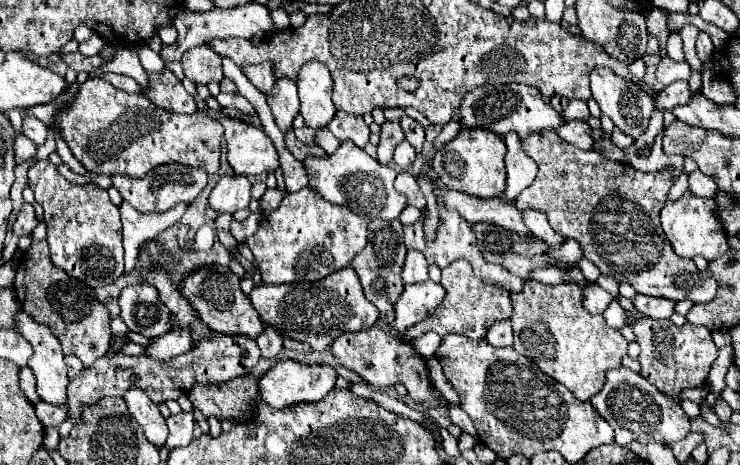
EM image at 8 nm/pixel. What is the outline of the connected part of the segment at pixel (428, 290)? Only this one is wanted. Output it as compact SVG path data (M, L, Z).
M427 280L421 284L405 286L403 294L395 304L395 330L405 342L411 342L407 328L425 320L443 302L443 286L439 282Z

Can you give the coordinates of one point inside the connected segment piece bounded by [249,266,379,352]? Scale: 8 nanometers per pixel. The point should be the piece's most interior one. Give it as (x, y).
(316, 313)

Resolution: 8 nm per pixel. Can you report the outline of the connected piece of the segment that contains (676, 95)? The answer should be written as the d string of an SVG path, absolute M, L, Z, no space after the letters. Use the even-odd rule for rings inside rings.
M679 80L679 82L673 82L673 84L665 86L663 92L659 92L659 96L655 98L655 108L659 112L671 112L675 106L687 104L689 98L691 98L689 84Z

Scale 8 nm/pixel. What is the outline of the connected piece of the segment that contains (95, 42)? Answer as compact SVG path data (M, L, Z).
M93 34L87 42L83 42L83 44L79 46L79 52L81 52L81 54L85 54L85 56L95 56L103 46L105 46L105 40L103 40L101 36Z

